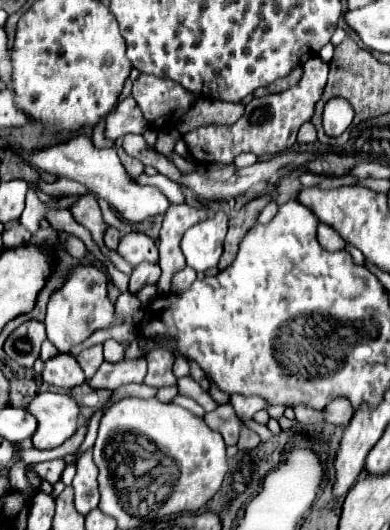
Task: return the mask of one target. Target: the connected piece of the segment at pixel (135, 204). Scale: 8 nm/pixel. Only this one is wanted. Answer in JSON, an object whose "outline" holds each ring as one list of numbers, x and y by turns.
{"outline":[[74,133,68,141,62,141,62,143,50,145,50,147,42,147,42,149,34,149,30,153,30,165,46,171,50,175,66,177,66,179,74,179,74,181,82,183,88,191,92,191,98,197,102,197,104,201,108,201,120,213,120,217,124,221,128,221,130,225,138,225,156,215,164,215,168,209,166,195,158,187,138,185,126,173,124,165,120,163,118,147,120,147,120,141,116,141,114,147,98,149,98,147,94,147,92,139,86,133]]}

